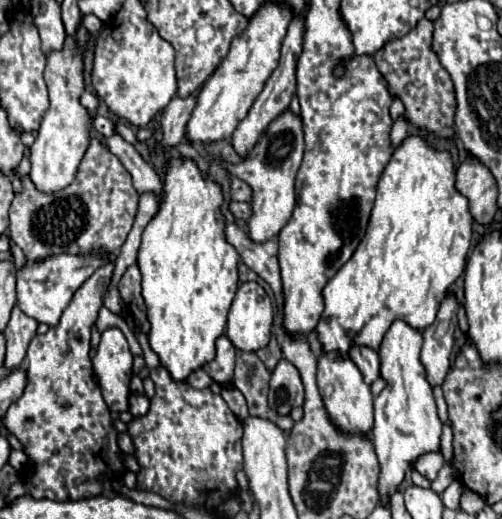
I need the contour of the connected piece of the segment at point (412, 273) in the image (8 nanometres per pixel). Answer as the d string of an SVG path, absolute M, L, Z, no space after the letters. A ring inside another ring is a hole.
M408 135L392 153L380 181L378 195L370 215L364 239L346 265L324 287L326 309L316 327L324 351L342 351L348 355L348 343L364 343L366 347L380 347L384 331L392 319L402 319L416 329L428 327L436 319L440 299L448 287L462 275L468 249L472 243L472 215L468 199L456 189L454 159L448 151L438 151L420 135Z

